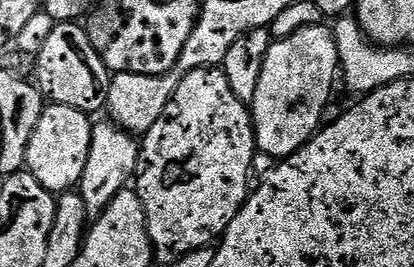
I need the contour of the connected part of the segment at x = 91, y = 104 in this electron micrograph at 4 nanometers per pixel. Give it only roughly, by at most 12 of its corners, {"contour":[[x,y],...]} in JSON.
{"contour":[[56,22],[33,75],[51,103],[107,105],[112,72],[86,26]]}

